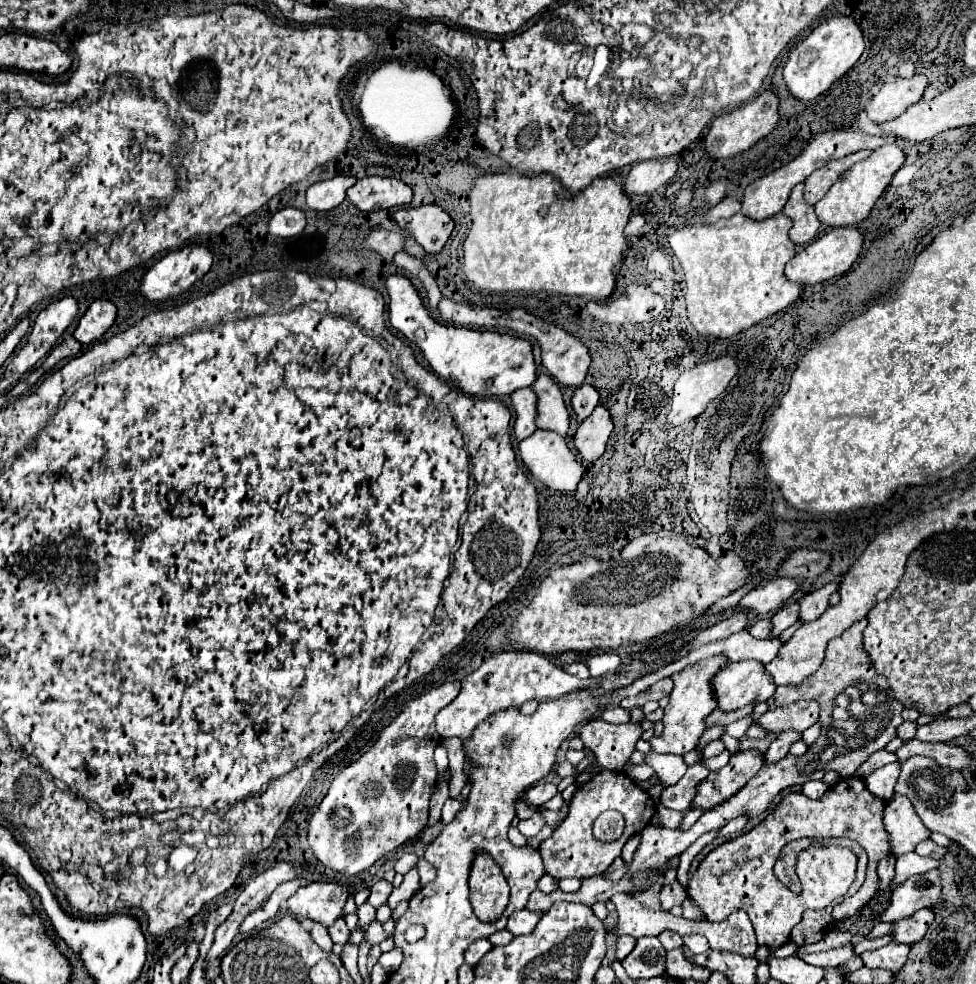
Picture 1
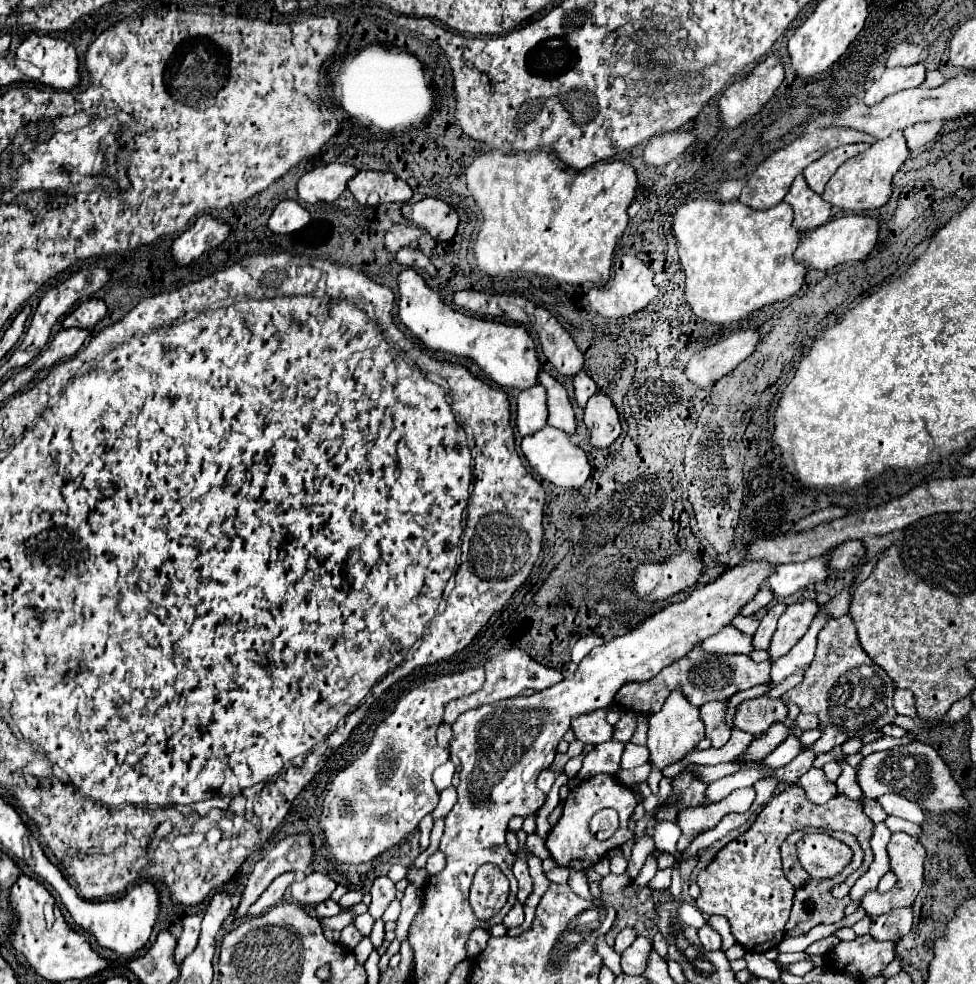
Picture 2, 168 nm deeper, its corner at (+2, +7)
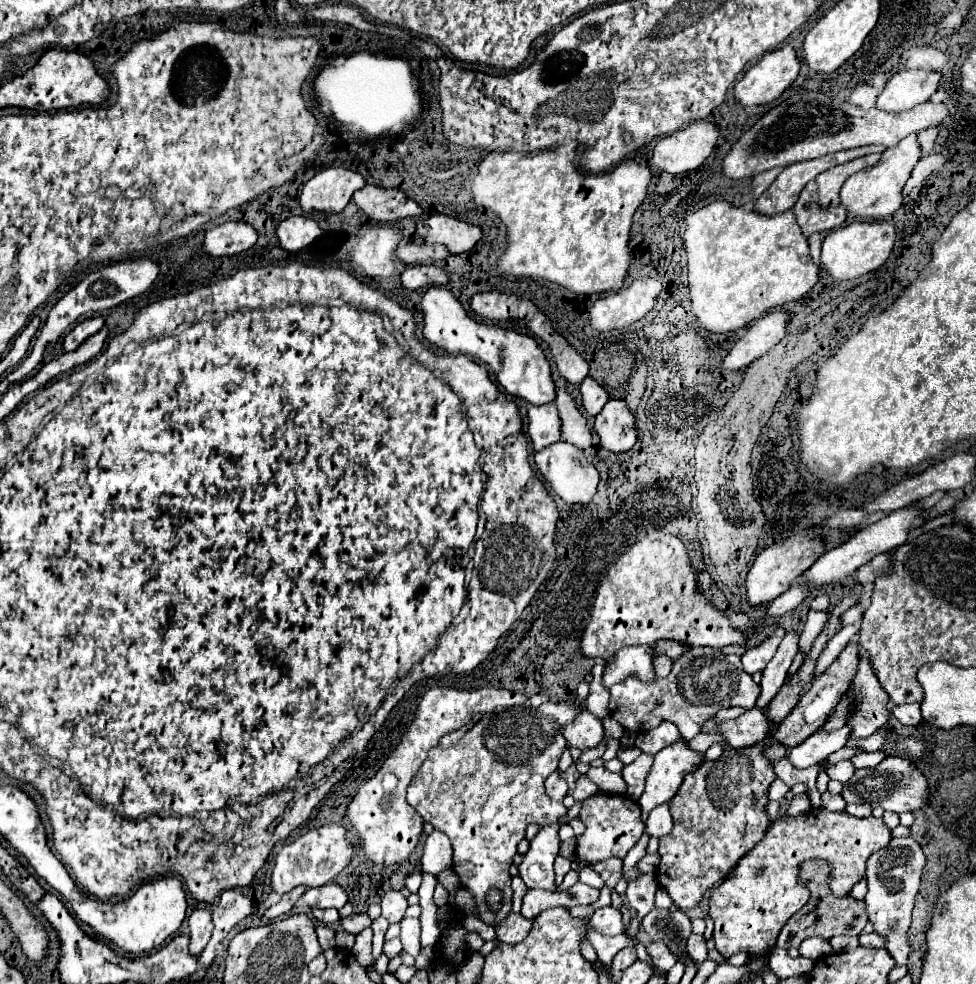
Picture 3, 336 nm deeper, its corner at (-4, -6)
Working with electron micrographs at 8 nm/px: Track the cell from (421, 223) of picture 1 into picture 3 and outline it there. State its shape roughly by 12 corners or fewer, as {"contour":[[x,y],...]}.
{"contour":[[446,214],[416,224],[430,244],[444,244],[450,254],[468,252],[482,236]]}

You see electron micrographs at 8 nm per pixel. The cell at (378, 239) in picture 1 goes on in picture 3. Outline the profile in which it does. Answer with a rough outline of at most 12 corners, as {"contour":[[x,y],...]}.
{"contour":[[400,244],[404,264],[436,262],[450,256],[440,244]]}

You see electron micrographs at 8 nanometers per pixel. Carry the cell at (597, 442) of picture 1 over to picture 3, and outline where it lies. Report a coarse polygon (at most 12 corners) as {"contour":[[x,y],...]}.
{"contour":[[608,400],[594,418],[600,446],[628,452],[634,416],[624,400]]}

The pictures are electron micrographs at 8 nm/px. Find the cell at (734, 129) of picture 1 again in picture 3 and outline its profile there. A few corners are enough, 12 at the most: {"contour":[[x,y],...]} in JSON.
{"contour":[[792,46],[766,54],[734,86],[740,106],[774,102],[798,76]]}

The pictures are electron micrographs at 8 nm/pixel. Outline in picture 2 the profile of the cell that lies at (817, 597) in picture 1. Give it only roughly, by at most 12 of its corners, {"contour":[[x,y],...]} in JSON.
{"contour":[[816,601],[788,605],[772,635],[770,663],[808,631]]}

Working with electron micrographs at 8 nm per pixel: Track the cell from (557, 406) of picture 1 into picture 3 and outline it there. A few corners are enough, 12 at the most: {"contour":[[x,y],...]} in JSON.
{"contour":[[564,390],[554,400],[562,420],[562,440],[582,450],[592,434],[586,418]]}

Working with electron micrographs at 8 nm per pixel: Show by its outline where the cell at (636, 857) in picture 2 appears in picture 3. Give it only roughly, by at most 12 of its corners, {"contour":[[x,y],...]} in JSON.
{"contour":[[640,874],[626,898],[636,910],[628,936],[637,935],[642,916],[654,908],[658,880]]}

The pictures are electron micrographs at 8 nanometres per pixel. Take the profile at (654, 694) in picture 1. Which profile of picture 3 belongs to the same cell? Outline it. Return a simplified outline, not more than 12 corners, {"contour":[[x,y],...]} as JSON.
{"contour":[[692,648],[660,684],[610,688],[610,714],[630,732],[670,720],[694,738],[760,686],[740,656]]}

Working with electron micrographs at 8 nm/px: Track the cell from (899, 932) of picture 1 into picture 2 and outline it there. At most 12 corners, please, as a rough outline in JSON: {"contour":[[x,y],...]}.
{"contour":[[912,909],[872,919],[870,935],[900,941],[912,927]]}

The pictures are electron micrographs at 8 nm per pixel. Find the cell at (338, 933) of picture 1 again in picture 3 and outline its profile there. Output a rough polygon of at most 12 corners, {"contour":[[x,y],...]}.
{"contour":[[314,908],[314,920],[318,924],[334,926],[340,920],[338,910]]}

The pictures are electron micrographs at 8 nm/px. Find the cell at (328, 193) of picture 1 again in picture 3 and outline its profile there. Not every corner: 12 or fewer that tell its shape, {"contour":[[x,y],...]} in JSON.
{"contour":[[326,168],[306,182],[300,206],[342,212],[362,174]]}

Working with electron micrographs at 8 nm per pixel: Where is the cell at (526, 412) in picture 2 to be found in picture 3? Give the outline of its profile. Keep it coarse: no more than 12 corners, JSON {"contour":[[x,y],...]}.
{"contour":[[554,402],[528,408],[534,450],[560,440]]}

